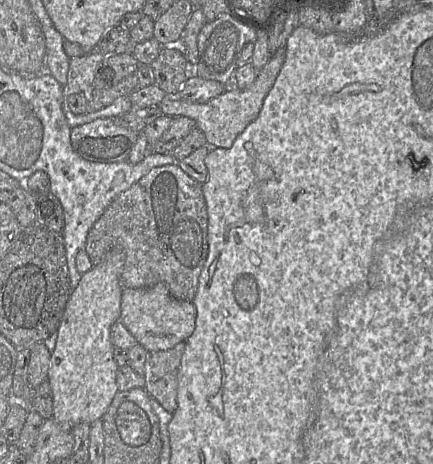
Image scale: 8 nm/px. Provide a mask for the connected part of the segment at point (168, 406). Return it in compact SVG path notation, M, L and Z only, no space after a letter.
M186 342L163 351L147 351L145 390L170 413L177 409L178 372Z

